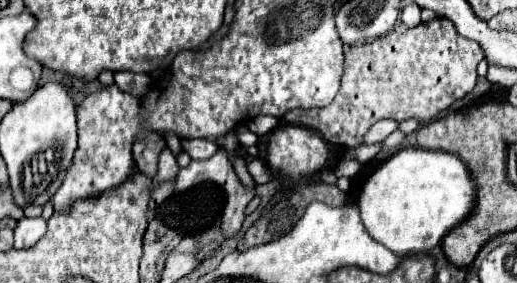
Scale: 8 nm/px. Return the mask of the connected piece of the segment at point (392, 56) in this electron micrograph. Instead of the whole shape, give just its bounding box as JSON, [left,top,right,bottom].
[283,17,485,147]

